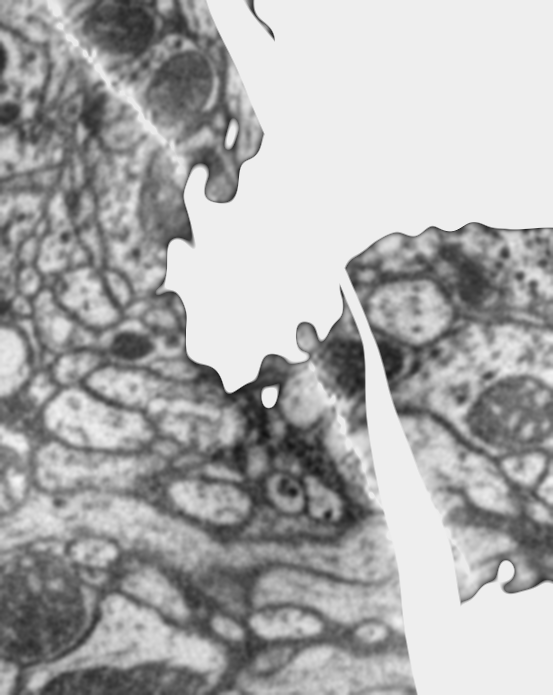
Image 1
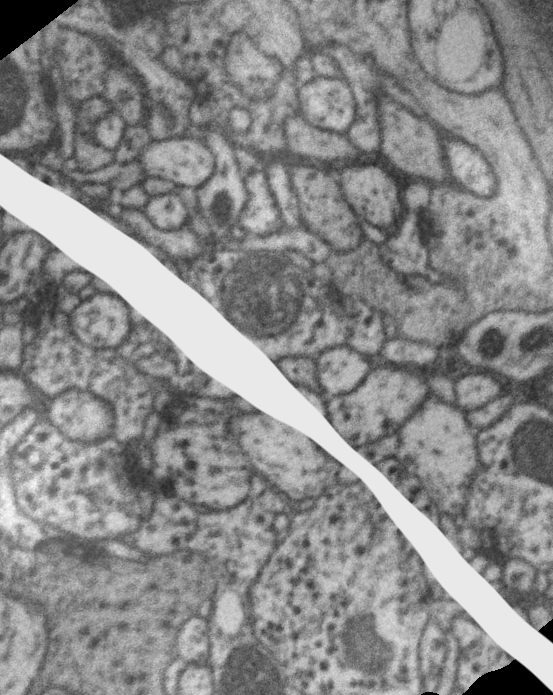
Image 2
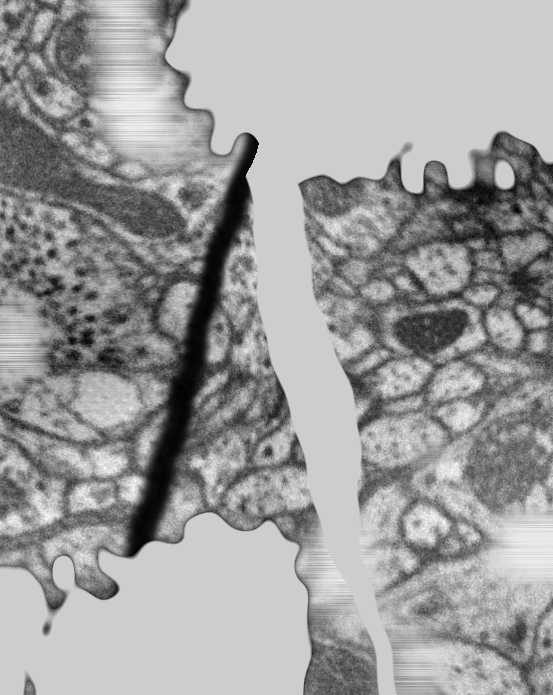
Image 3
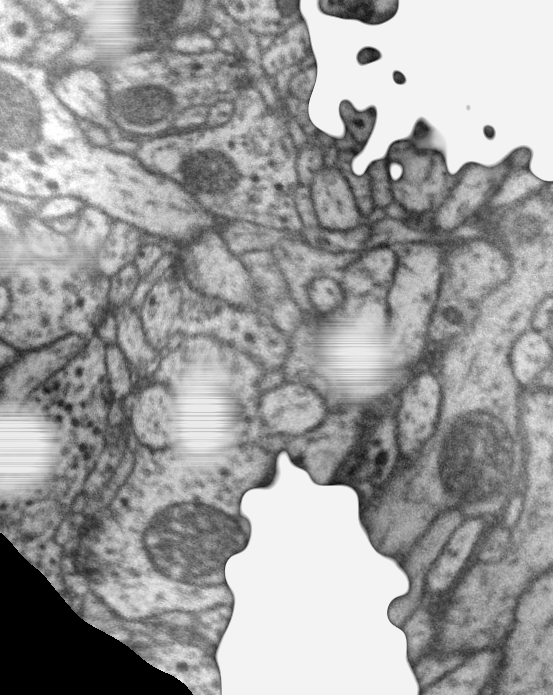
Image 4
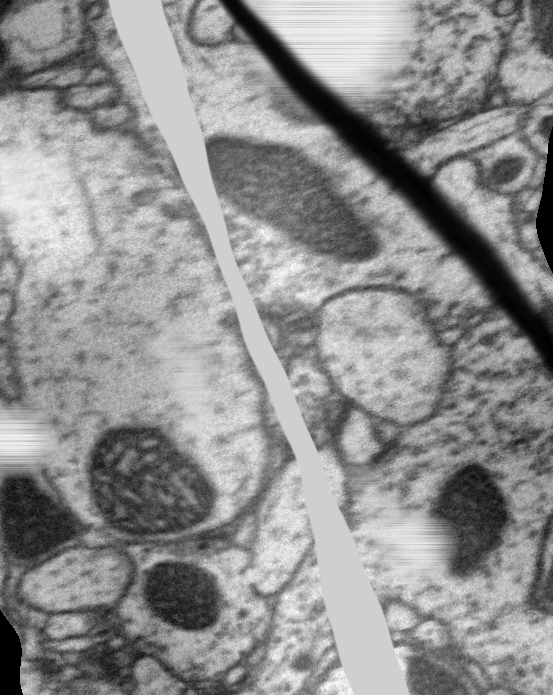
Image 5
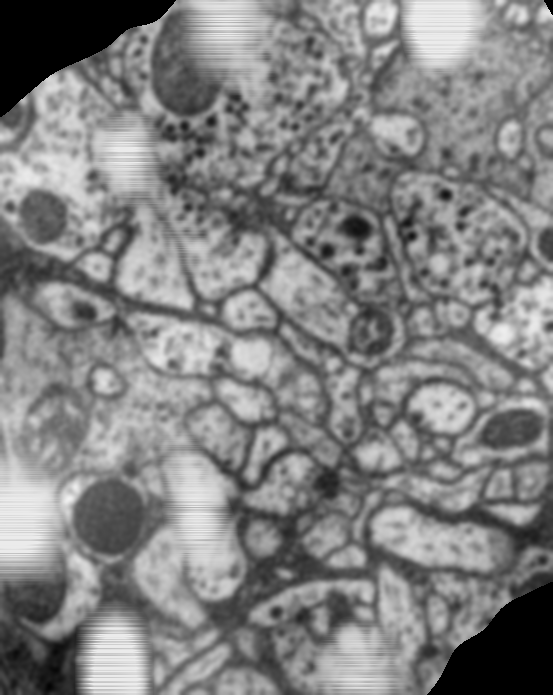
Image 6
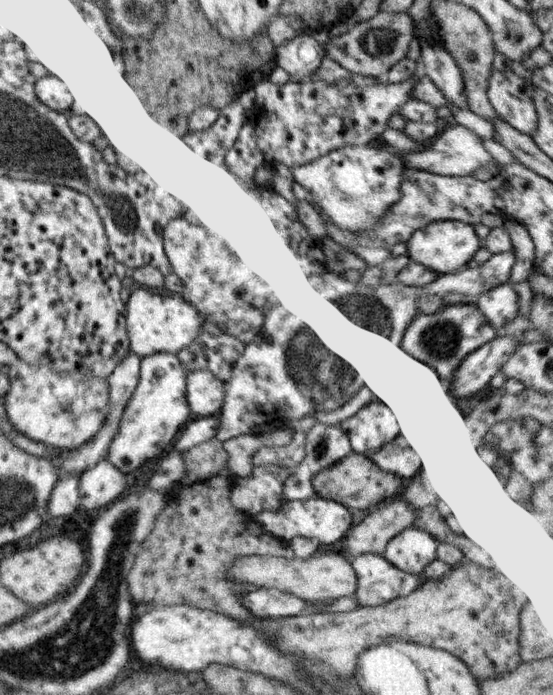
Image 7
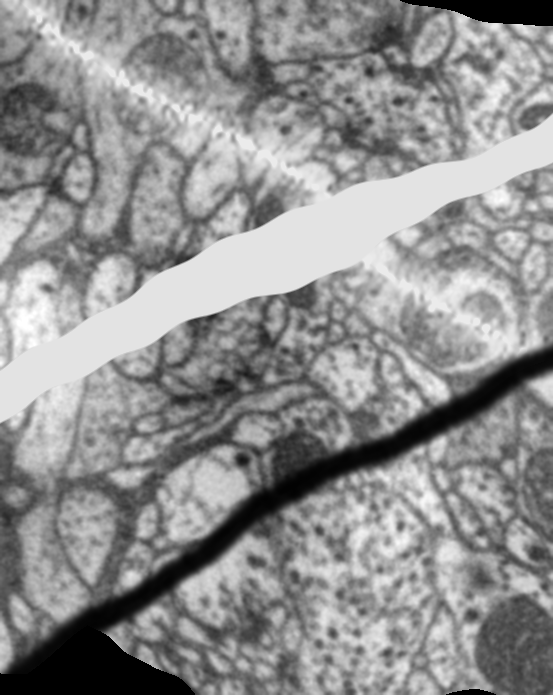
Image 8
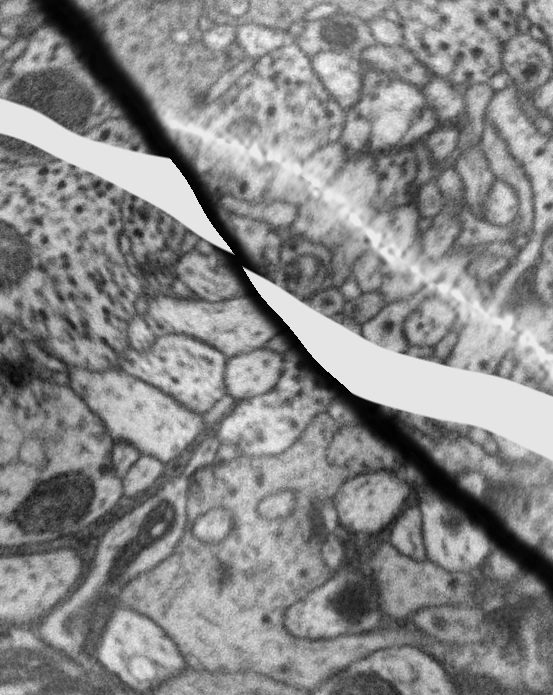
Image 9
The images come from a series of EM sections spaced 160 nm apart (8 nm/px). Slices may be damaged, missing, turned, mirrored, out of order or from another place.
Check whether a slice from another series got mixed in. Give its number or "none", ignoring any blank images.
5

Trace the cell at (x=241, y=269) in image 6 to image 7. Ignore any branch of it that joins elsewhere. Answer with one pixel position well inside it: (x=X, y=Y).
(x=159, y=410)

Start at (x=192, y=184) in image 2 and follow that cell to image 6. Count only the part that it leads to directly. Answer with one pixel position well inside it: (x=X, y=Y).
(x=402, y=531)

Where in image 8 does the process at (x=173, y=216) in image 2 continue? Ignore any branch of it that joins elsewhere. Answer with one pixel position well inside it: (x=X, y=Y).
(x=292, y=128)

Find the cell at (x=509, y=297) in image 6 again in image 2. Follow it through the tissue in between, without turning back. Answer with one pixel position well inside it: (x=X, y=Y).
(x=11, y=393)

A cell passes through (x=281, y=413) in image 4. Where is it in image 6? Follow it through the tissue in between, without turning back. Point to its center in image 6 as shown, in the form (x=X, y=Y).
(x=246, y=310)

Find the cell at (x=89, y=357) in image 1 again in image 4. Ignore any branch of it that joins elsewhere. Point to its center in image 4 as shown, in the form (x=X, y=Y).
(x=321, y=237)

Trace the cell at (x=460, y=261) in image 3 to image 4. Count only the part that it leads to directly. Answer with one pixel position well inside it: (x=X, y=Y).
(x=336, y=206)

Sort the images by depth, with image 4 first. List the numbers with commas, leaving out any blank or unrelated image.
4, 1, 8, 3, 7, 2, 9, 6

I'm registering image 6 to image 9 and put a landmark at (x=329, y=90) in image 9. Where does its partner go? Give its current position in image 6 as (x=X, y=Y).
(x=516, y=282)

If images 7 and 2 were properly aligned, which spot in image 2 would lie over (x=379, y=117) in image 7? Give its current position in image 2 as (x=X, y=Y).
(x=9, y=427)

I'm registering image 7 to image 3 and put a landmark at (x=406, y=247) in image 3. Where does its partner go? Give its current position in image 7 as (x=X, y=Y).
(x=408, y=236)

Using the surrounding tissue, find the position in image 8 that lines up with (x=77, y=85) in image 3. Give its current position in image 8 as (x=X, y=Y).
(x=540, y=529)

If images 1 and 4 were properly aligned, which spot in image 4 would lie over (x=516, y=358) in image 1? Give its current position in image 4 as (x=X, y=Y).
(x=149, y=508)

